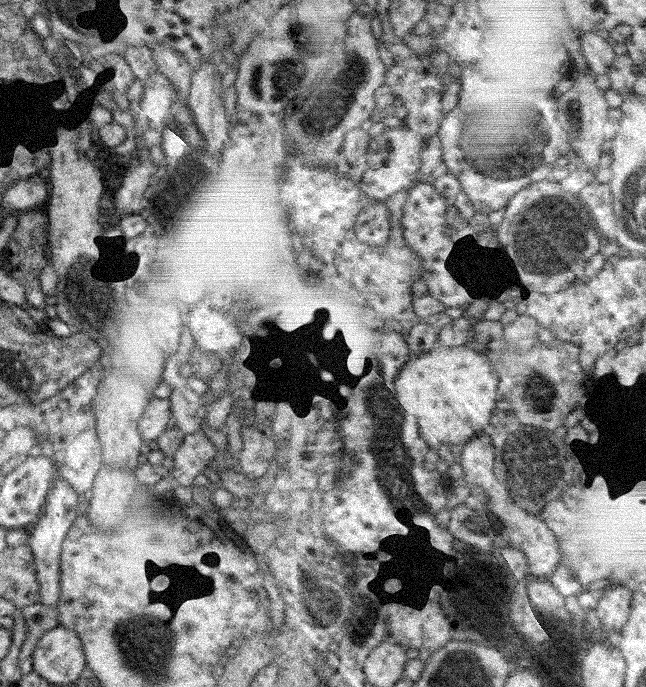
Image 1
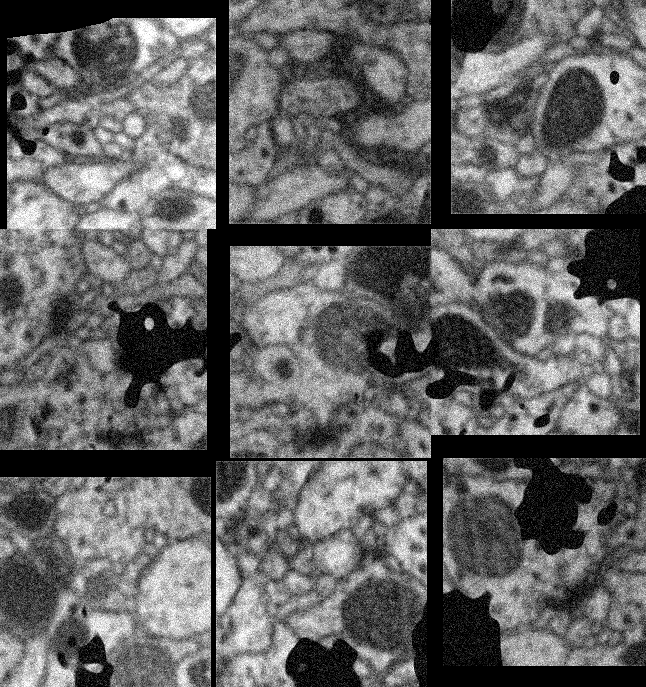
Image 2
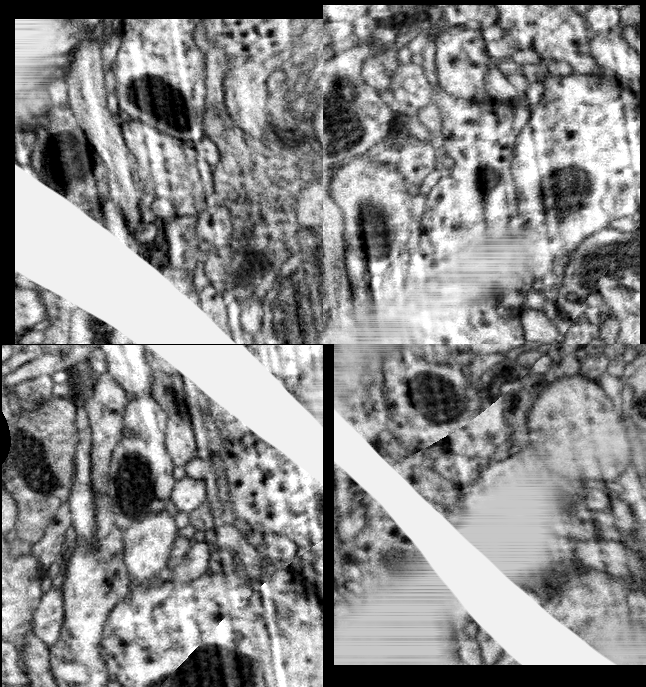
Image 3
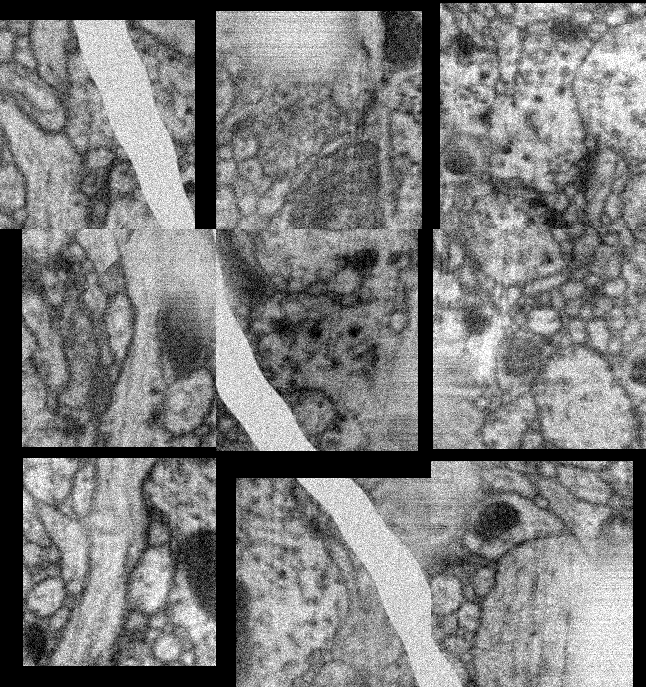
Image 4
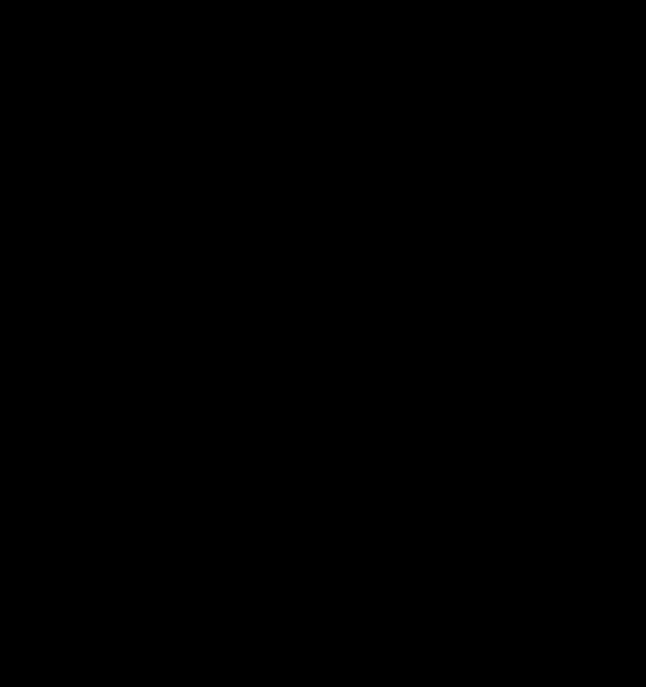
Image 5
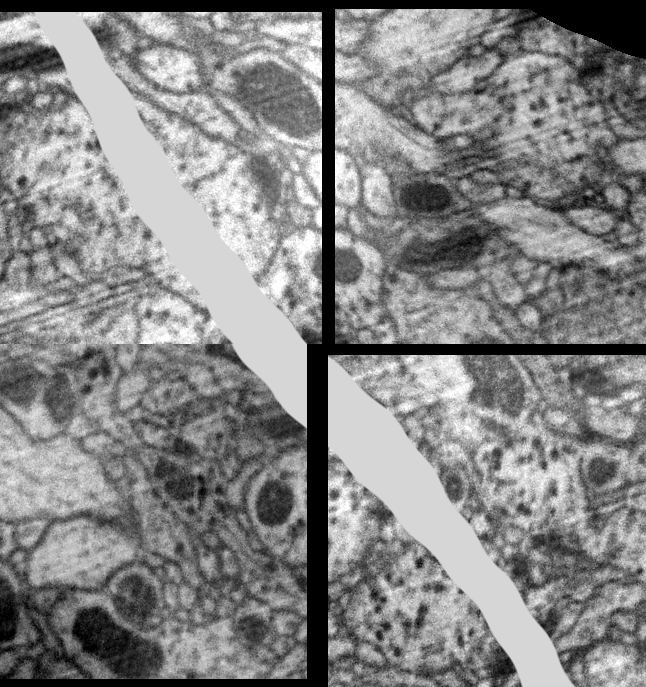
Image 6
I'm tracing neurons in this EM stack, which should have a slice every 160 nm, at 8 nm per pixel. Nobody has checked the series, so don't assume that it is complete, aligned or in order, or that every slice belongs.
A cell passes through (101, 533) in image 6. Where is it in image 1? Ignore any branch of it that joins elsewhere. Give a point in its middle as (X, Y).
(449, 393)

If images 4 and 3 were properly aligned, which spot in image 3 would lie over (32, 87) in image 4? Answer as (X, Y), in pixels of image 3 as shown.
(77, 144)

